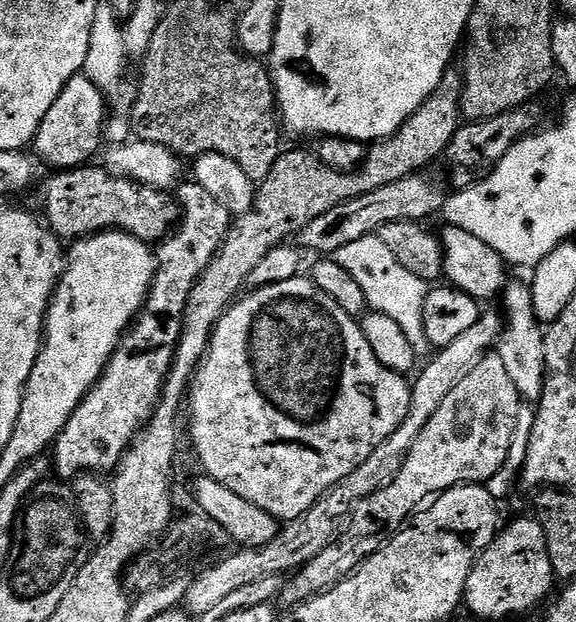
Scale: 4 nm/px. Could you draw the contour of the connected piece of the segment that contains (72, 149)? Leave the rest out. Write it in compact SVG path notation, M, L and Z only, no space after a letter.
M84 75L74 77L66 84L64 91L60 91L48 115L44 115L44 123L40 123L32 142L33 152L39 162L46 164L47 161L51 170L77 169L87 164L98 148L103 148L107 120L108 106L102 90L96 88Z

